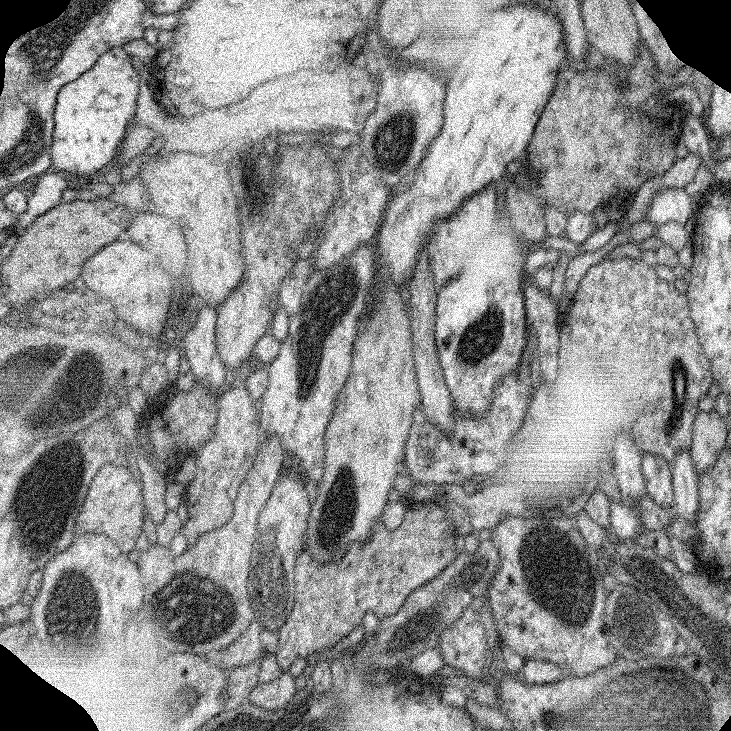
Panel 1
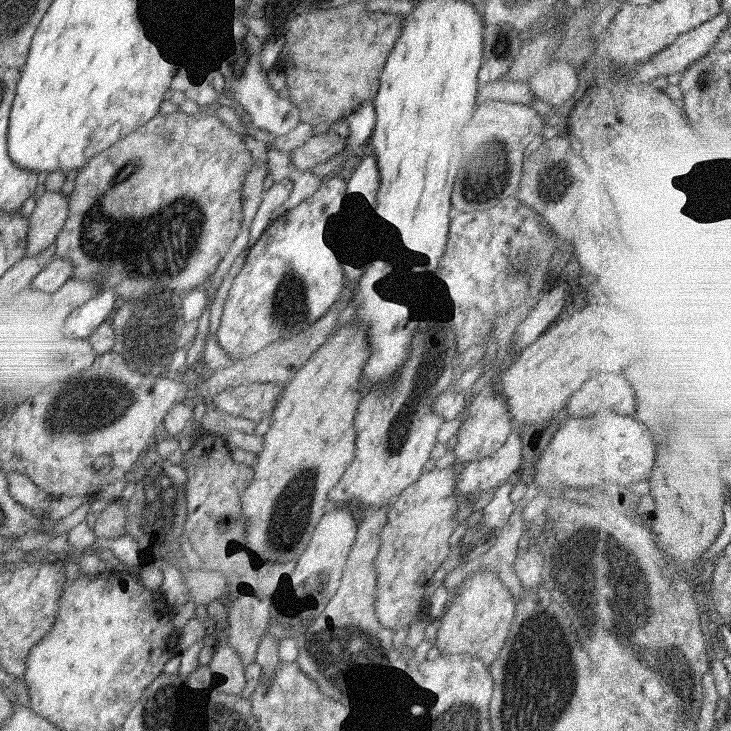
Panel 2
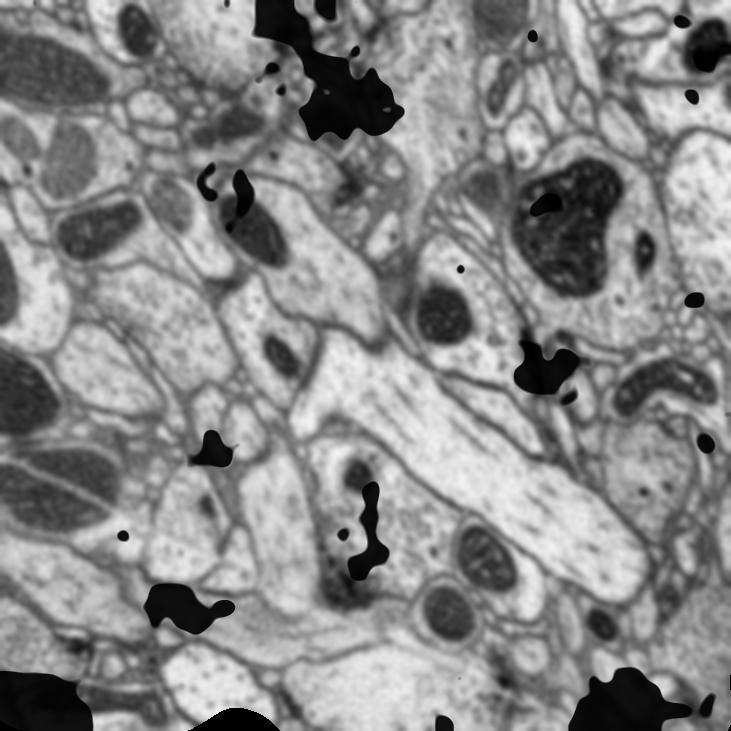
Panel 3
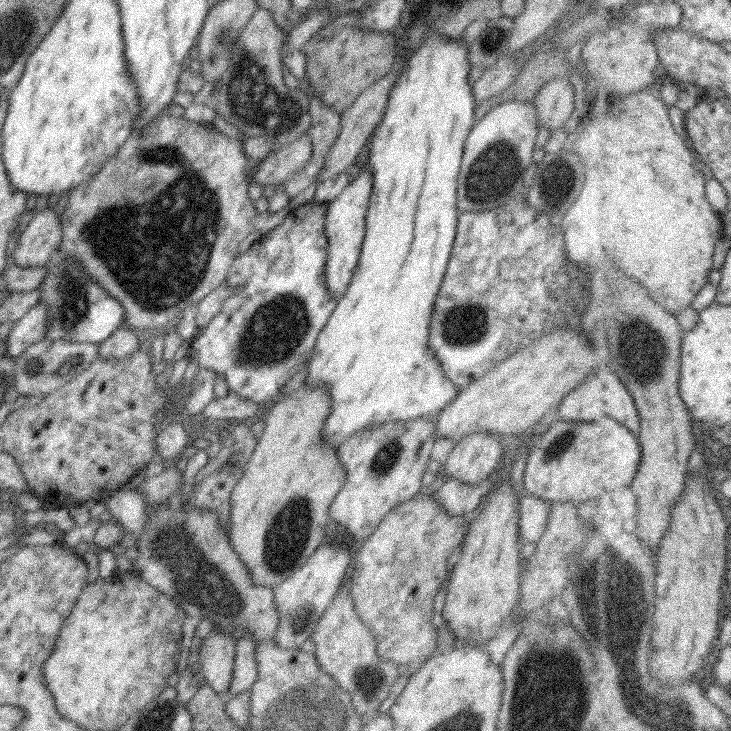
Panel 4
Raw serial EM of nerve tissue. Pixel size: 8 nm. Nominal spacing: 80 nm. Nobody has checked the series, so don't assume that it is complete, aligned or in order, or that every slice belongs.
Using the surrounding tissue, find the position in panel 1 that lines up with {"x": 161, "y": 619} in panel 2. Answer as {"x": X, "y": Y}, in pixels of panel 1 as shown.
{"x": 365, "y": 691}

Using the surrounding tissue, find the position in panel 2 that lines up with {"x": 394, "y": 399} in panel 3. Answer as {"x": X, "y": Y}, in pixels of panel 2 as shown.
{"x": 382, "y": 324}

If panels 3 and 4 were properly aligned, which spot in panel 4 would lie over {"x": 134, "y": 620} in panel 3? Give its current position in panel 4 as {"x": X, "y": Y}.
{"x": 693, "y": 465}

